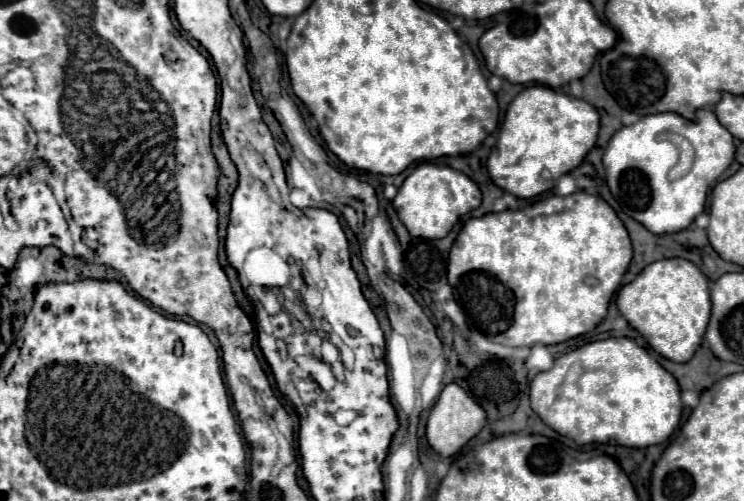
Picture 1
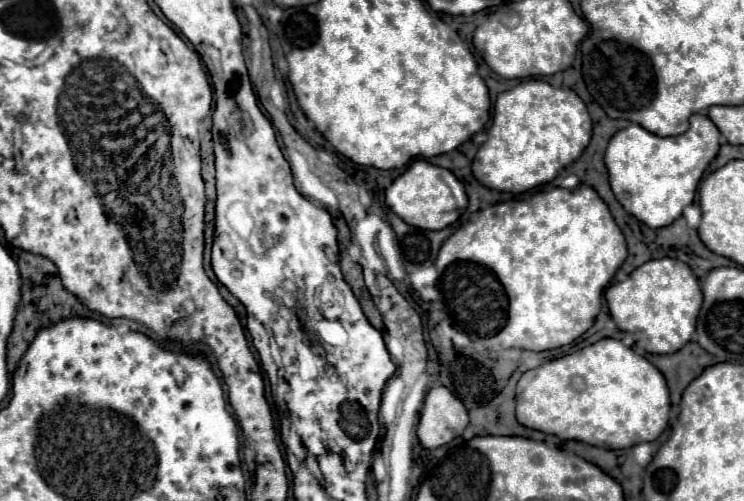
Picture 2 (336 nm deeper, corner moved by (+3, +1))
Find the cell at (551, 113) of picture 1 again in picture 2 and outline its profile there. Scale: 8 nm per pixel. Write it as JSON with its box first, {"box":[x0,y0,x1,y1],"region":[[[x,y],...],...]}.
{"box":[472,80,592,192],"region":[[[528,80],[502,92],[494,106],[488,142],[480,146],[472,162],[476,180],[500,192],[528,192],[552,182],[558,172],[578,160],[592,136],[592,120],[586,104],[570,88],[554,88],[544,80]]]}

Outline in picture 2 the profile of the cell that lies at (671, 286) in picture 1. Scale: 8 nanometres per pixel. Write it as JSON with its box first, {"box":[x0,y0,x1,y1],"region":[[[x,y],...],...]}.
{"box":[604,258,702,354],"region":[[[672,258],[642,264],[624,282],[612,284],[604,296],[616,326],[630,332],[636,346],[650,354],[672,354],[688,344],[696,330],[696,314],[702,302],[702,290],[690,266]]]}

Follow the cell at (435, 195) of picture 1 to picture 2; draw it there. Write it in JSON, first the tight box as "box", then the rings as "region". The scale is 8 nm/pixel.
{"box":[386,160,468,230],"region":[[[414,160],[408,170],[386,188],[386,204],[410,226],[422,230],[442,230],[462,216],[468,206],[468,196],[464,184],[450,170],[428,164],[426,160]]]}

